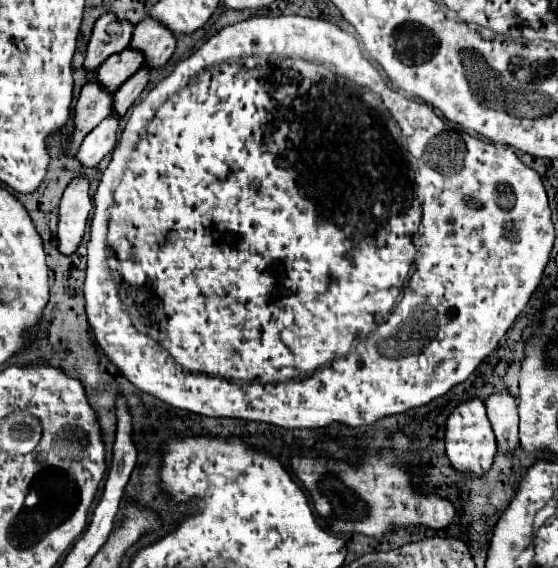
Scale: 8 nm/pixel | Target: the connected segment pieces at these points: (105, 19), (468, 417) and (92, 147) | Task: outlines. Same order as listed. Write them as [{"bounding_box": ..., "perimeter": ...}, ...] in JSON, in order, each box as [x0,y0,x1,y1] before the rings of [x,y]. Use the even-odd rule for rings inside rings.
[{"bounding_box":[86,12,134,70],"perimeter":[[[112,12],[104,14],[96,20],[92,38],[88,42],[88,54],[86,54],[86,70],[96,70],[110,54],[122,52],[130,46],[132,40],[132,28],[134,24],[128,20],[118,20]]]},{"bounding_box":[444,396,498,474],"perimeter":[[[478,396],[460,402],[450,412],[450,416],[446,418],[446,438],[444,440],[446,440],[446,454],[448,454],[448,458],[456,470],[460,470],[460,472],[468,470],[472,474],[484,474],[492,466],[494,454],[498,448],[496,448],[492,424],[486,416],[486,406]]]},{"bounding_box":[78,116,120,166],"perimeter":[[[108,116],[104,118],[104,122],[100,122],[82,142],[80,150],[78,150],[78,160],[86,166],[98,166],[100,160],[112,152],[116,148],[116,140],[118,140],[118,128],[120,128],[120,116]]]}]

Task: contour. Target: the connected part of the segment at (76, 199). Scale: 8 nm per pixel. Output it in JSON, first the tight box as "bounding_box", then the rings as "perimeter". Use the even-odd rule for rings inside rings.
{"bounding_box":[58,176,92,254],"perimeter":[[[74,176],[60,202],[60,222],[58,222],[58,248],[62,254],[72,254],[86,228],[88,214],[92,210],[90,200],[90,180],[86,176]]]}

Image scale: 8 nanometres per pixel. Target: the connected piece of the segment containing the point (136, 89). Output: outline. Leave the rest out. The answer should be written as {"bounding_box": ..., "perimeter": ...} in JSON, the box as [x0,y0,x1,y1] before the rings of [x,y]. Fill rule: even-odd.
{"bounding_box":[114,66,152,116],"perimeter":[[[142,66],[140,72],[136,72],[136,76],[132,76],[130,80],[126,80],[116,90],[116,108],[114,108],[114,112],[118,112],[120,116],[124,116],[128,112],[128,108],[134,104],[134,100],[142,94],[142,90],[146,88],[146,84],[150,82],[150,76],[152,76],[152,68],[150,66]]]}

